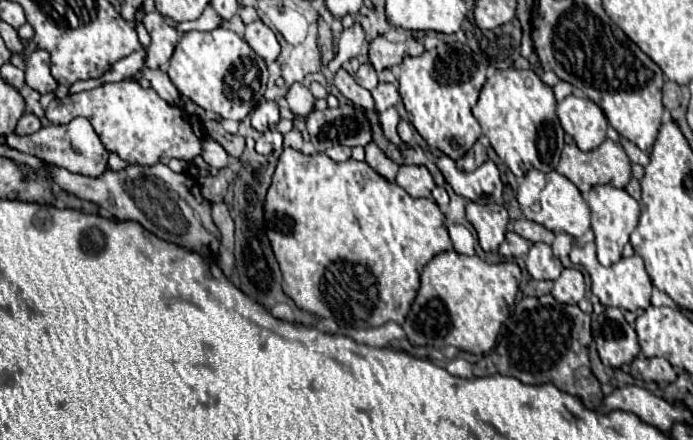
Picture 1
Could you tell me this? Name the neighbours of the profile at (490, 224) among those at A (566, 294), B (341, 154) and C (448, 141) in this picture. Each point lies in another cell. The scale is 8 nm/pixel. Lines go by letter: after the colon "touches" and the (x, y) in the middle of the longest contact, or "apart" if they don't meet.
A: apart
B: apart
C: apart

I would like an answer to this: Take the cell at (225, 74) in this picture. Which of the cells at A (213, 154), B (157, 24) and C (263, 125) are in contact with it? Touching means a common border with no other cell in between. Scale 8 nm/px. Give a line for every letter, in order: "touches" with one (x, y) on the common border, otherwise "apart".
A: apart
B: touches (173, 50)
C: touches (256, 106)

